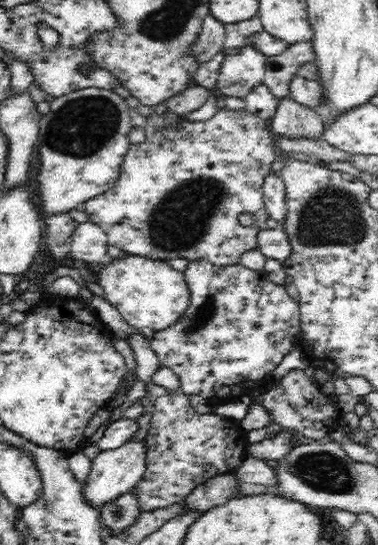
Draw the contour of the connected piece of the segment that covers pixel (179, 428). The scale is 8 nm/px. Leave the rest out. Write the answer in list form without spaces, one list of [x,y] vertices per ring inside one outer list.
[[[161,365],[152,382],[165,388],[168,395],[150,404],[151,421],[144,438],[148,448],[144,477],[135,492],[142,512],[163,510],[183,502],[187,495],[215,475],[233,472],[248,455],[248,433],[239,420],[219,414],[200,415],[181,391],[179,377],[171,368]]]

